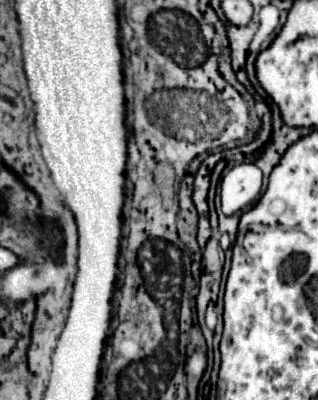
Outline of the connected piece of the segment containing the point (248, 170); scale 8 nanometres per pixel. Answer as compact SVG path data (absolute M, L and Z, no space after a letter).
M248 162L238 164L220 180L220 202L226 216L252 204L262 188L262 170Z

